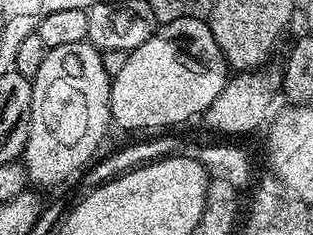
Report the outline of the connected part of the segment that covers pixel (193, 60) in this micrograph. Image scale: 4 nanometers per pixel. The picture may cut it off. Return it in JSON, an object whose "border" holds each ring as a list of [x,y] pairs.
{"border":[[[184,18],[176,20],[175,23],[168,23],[166,25],[159,25],[158,29],[154,31],[154,35],[148,40],[144,40],[144,44],[140,44],[140,48],[131,50],[128,53],[124,68],[120,68],[112,78],[110,83],[110,116],[115,127],[118,126],[122,130],[154,130],[150,132],[158,132],[163,128],[161,126],[178,126],[181,122],[186,122],[189,118],[197,119],[208,108],[208,104],[212,104],[212,100],[216,100],[216,96],[220,96],[220,92],[228,81],[228,67],[226,58],[220,52],[220,48],[216,44],[216,40],[212,36],[209,25],[200,19]]]}

